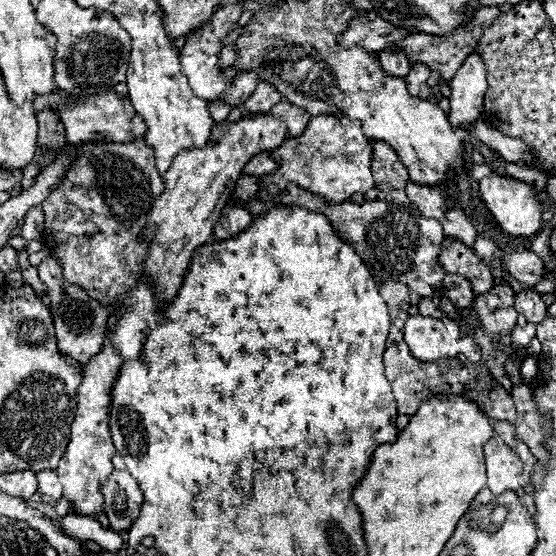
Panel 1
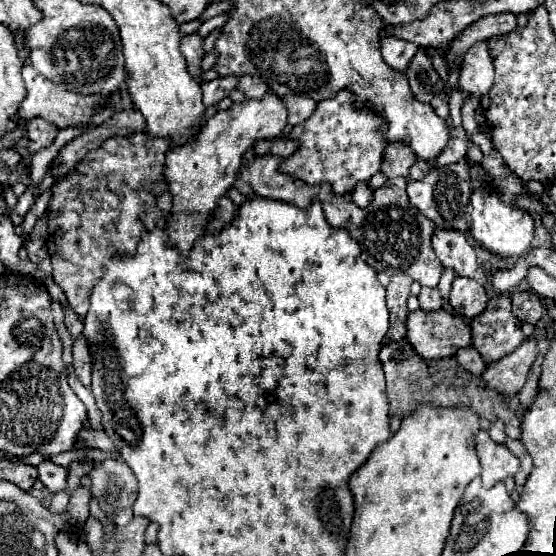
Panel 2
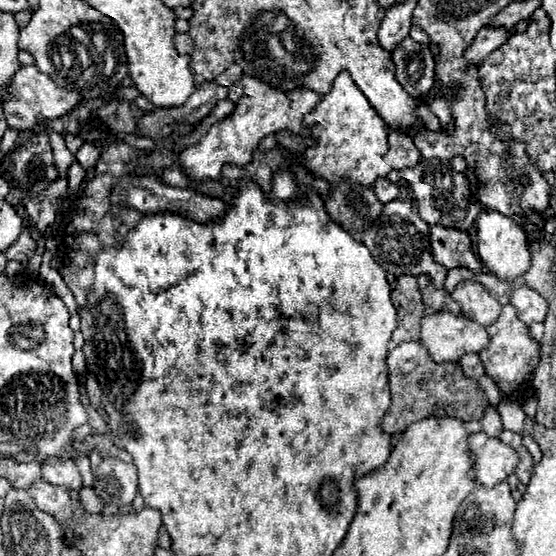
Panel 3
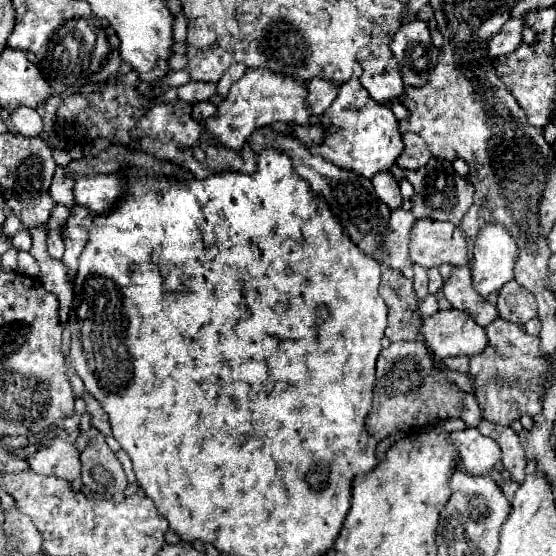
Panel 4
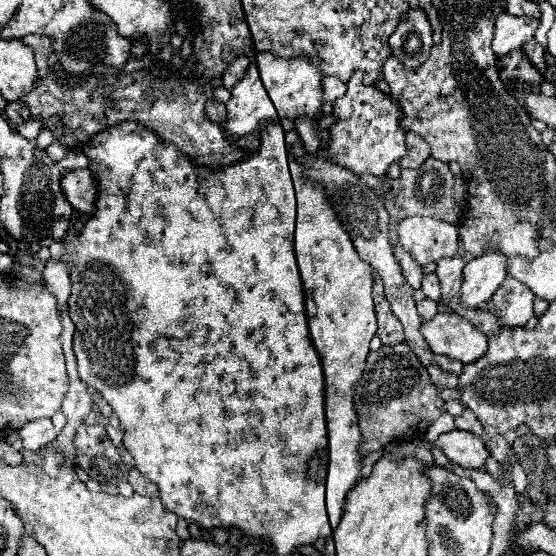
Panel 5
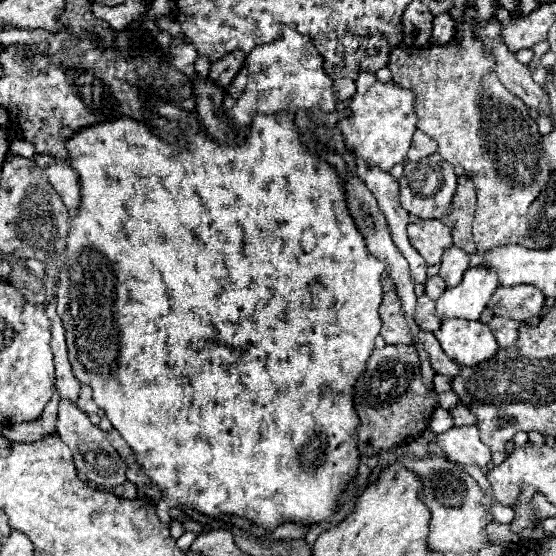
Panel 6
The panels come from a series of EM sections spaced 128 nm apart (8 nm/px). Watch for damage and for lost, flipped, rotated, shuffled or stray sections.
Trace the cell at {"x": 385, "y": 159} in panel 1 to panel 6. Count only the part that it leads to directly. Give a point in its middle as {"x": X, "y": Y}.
{"x": 423, "y": 145}

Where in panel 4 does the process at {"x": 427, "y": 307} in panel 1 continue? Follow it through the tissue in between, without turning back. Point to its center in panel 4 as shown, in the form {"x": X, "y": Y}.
{"x": 421, "y": 281}

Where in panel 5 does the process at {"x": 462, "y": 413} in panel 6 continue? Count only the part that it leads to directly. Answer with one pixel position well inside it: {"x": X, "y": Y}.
{"x": 468, "y": 422}

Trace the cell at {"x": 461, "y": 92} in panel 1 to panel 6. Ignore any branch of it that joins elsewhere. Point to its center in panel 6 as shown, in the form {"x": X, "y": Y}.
{"x": 526, "y": 31}

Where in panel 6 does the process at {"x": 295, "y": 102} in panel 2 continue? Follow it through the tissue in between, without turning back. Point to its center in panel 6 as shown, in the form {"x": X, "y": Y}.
{"x": 346, "y": 88}

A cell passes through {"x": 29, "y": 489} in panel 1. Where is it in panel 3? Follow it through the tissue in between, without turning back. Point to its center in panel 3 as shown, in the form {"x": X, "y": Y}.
{"x": 21, "y": 475}

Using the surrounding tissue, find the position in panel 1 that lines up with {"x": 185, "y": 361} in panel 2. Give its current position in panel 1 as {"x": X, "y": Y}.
{"x": 188, "y": 367}

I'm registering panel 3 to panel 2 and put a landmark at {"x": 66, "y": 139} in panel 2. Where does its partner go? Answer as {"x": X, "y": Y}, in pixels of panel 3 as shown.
{"x": 72, "y": 142}

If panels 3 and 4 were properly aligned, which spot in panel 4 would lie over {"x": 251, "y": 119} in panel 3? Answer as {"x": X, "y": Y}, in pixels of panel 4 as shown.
{"x": 245, "y": 116}

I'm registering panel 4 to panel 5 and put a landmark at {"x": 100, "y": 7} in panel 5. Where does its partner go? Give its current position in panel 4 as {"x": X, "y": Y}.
{"x": 93, "y": 8}

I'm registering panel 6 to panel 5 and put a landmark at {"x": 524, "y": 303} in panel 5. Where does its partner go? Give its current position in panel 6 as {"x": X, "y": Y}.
{"x": 527, "y": 302}

